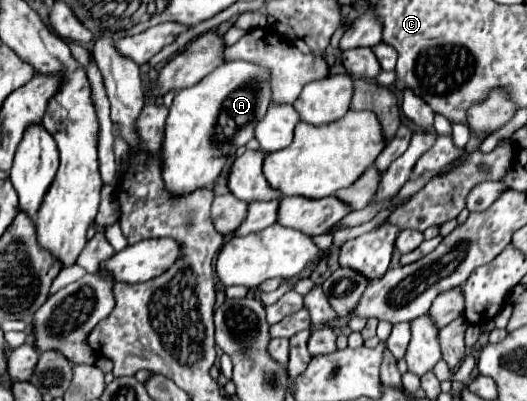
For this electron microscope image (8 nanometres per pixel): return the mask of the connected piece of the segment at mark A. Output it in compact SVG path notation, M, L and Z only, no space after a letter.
M230 61L206 75L194 87L176 93L164 131L162 163L164 183L174 195L192 193L198 187L212 187L228 157L254 137L258 119L266 115L270 99L270 71L246 61Z

